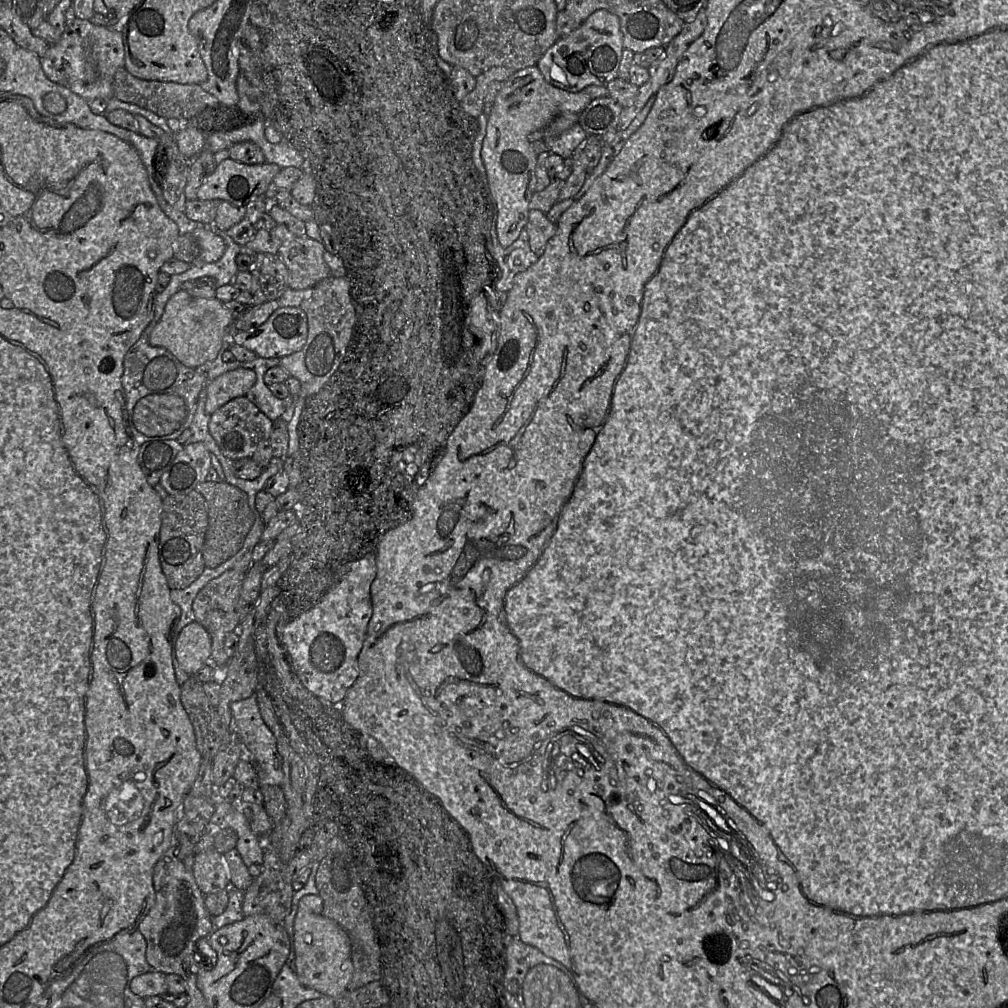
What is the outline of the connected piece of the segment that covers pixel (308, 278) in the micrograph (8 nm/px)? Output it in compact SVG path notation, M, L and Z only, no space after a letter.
M307 236L295 237L280 247L278 255L289 270L289 288L313 288L331 276L324 260L325 251L321 241Z

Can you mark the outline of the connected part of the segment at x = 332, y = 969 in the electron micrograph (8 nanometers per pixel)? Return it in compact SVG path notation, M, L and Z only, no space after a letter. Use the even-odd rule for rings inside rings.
M307 894L299 901L294 921L294 948L294 971L303 986L333 999L349 990L353 976L351 940L338 923L323 915L323 900L318 894Z

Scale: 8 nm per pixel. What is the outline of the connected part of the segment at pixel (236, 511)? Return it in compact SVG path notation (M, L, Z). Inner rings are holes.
M204 481L197 490L206 500L208 512L208 529L203 546L205 567L215 568L234 556L244 544L251 530L255 514L248 503L247 494L227 481Z

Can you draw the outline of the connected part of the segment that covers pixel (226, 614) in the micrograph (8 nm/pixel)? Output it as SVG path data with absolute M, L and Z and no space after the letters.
M228 570L217 578L208 582L195 597L192 609L195 622L202 625L211 637L212 652L211 664L219 668L227 668L229 659L224 652L224 641L226 636L233 631L238 631L240 617L237 613L237 605L246 572Z

